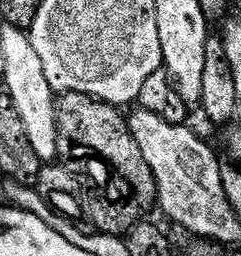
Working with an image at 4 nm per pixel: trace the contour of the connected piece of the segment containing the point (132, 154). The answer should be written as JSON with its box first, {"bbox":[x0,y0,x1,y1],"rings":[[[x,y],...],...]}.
{"bbox":[55,94,157,235],"rings":[[[60,94],[55,99],[55,124],[57,132],[63,130],[67,138],[75,138],[75,142],[83,142],[83,146],[91,146],[95,154],[103,154],[107,162],[111,162],[111,170],[115,170],[115,178],[131,190],[131,198],[135,198],[135,214],[111,214],[111,218],[95,218],[99,226],[107,226],[107,234],[126,235],[131,227],[137,225],[157,202],[155,192],[155,177],[149,164],[145,164],[145,156],[141,156],[141,148],[137,148],[137,140],[127,127],[127,118],[116,107],[108,102],[99,102],[96,98],[90,98],[84,94]]]}

